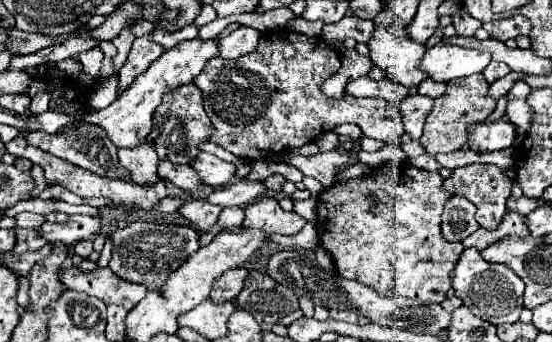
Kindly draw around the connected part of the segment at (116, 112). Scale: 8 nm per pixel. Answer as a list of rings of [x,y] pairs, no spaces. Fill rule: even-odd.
[[[195,37],[191,41],[181,41],[173,49],[165,51],[157,61],[153,61],[153,65],[135,79],[135,85],[131,85],[131,89],[127,89],[127,93],[123,93],[123,97],[113,101],[107,109],[87,113],[83,117],[83,121],[89,125],[101,127],[105,131],[105,135],[111,139],[111,143],[117,147],[141,145],[151,131],[151,125],[153,125],[151,119],[161,101],[161,95],[167,89],[171,89],[171,85],[191,83],[201,73],[203,65],[217,55],[219,55],[219,39],[217,37],[207,39],[207,41],[203,41],[201,37]]]

